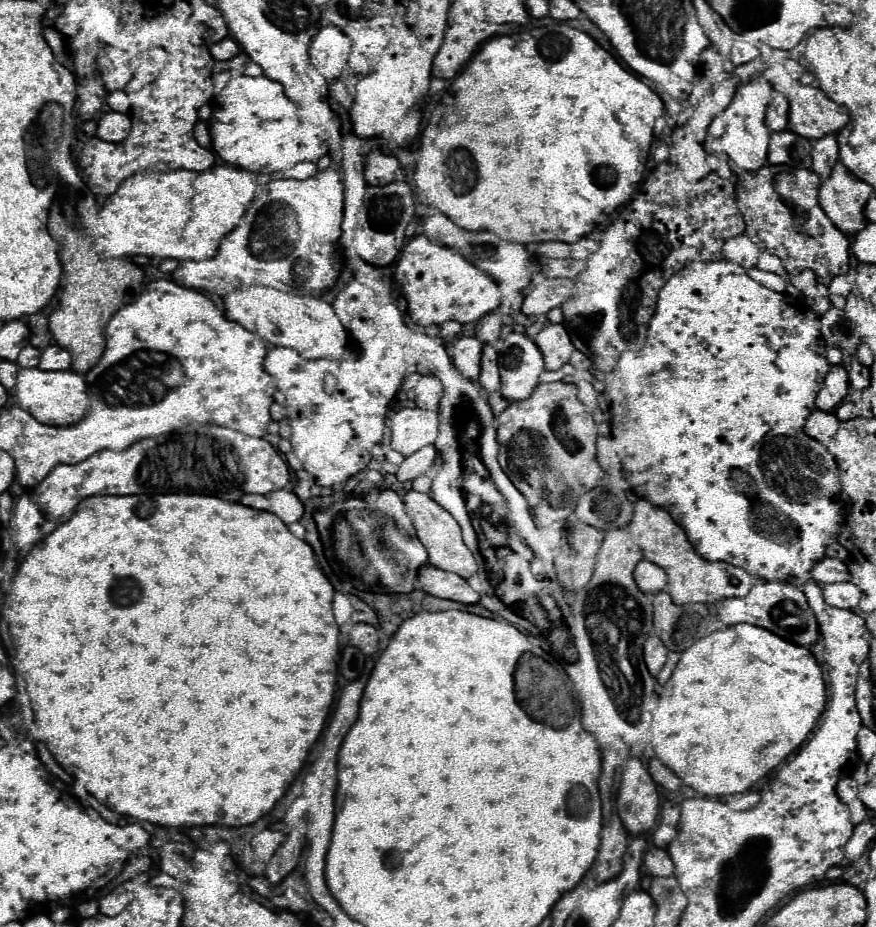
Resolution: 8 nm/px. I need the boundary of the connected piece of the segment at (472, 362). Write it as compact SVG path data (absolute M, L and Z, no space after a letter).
M460 337L452 345L452 365L454 369L468 379L476 379L480 373L480 351L482 341L478 337Z

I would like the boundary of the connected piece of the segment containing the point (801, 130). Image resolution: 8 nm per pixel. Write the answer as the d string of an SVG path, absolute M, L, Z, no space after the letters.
M796 83L786 97L790 105L788 129L802 137L818 139L836 133L848 121L848 113L818 87Z

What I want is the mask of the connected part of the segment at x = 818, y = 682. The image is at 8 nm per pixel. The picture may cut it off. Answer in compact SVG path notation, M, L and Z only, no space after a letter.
M758 625L724 627L680 653L680 663L654 703L652 747L656 757L696 793L704 797L742 793L800 745L818 719L824 699L822 671L808 647L794 645Z

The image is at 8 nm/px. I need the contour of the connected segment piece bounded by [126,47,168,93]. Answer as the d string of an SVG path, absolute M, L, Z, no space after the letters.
M152 47L146 51L142 65L138 67L138 71L134 73L134 77L130 79L126 91L128 93L136 93L138 89L146 87L148 83L152 83L154 79L158 79L158 75L164 71L164 67L168 65L168 51L162 47Z

